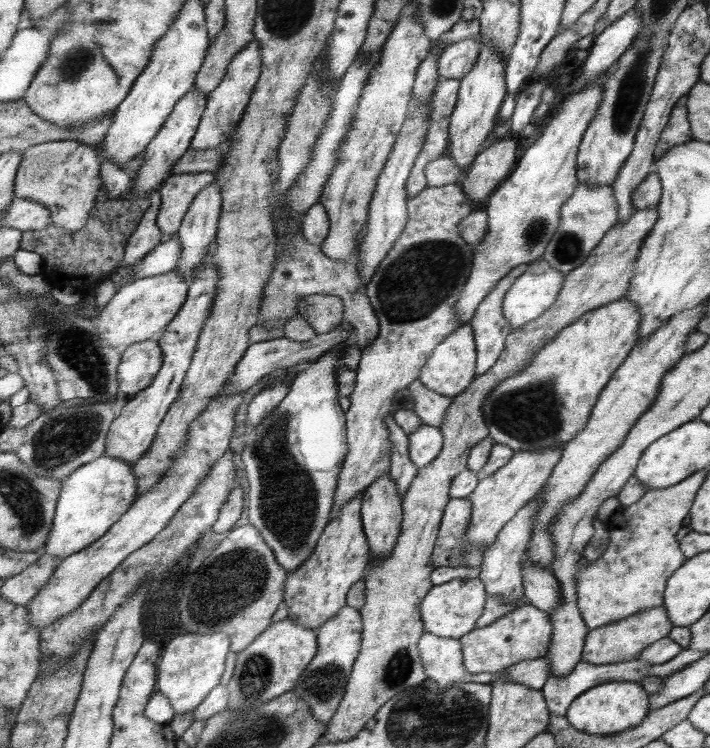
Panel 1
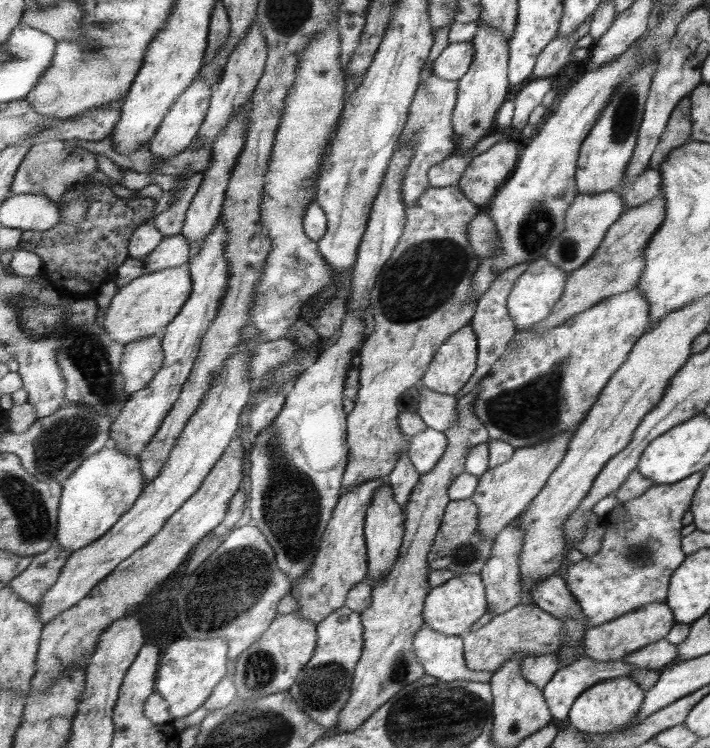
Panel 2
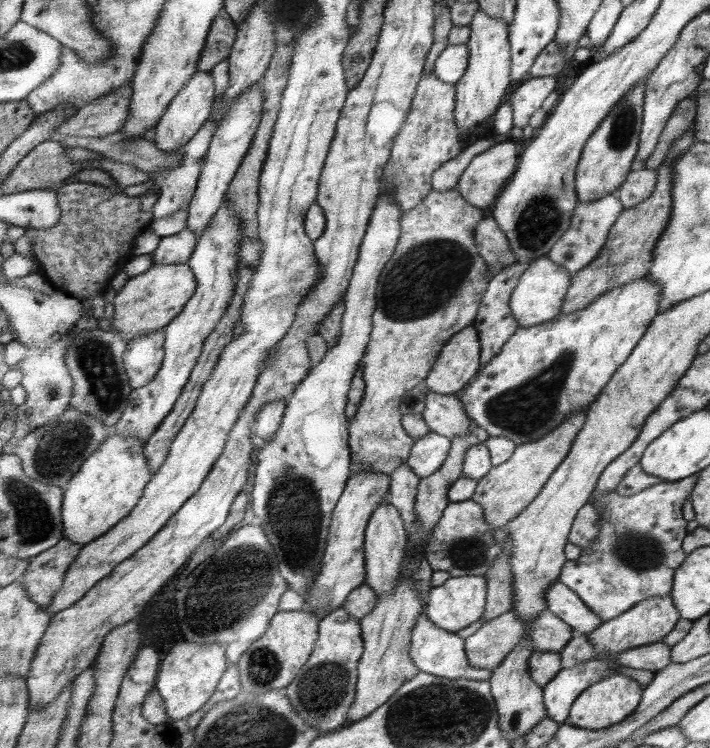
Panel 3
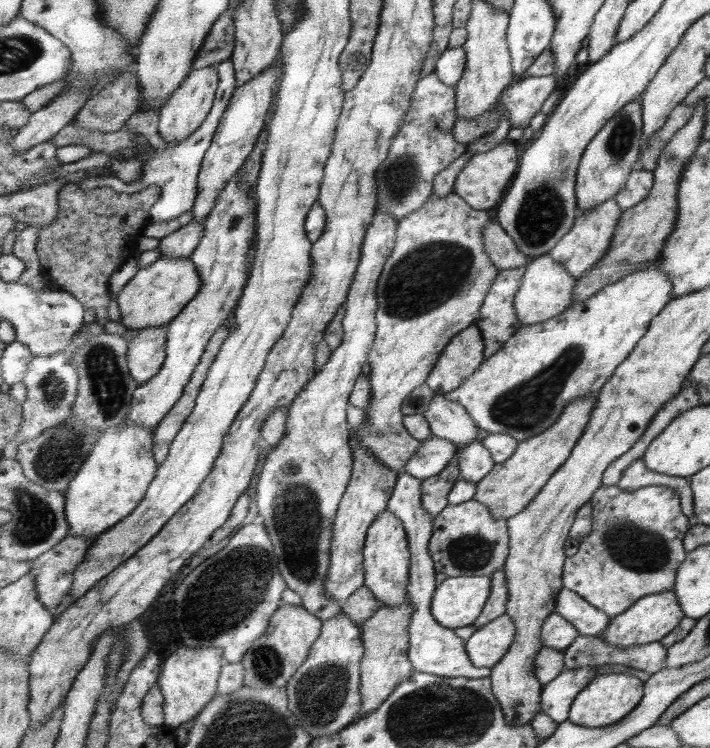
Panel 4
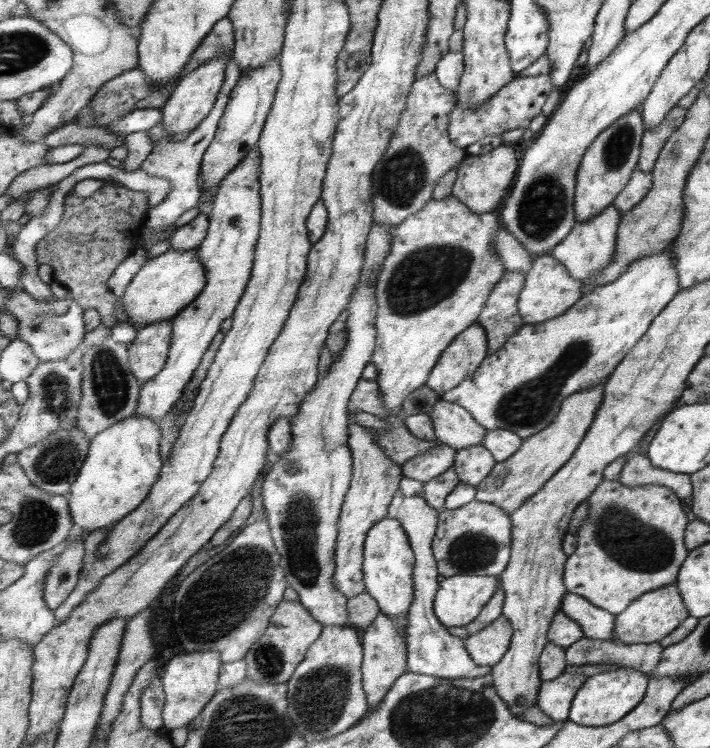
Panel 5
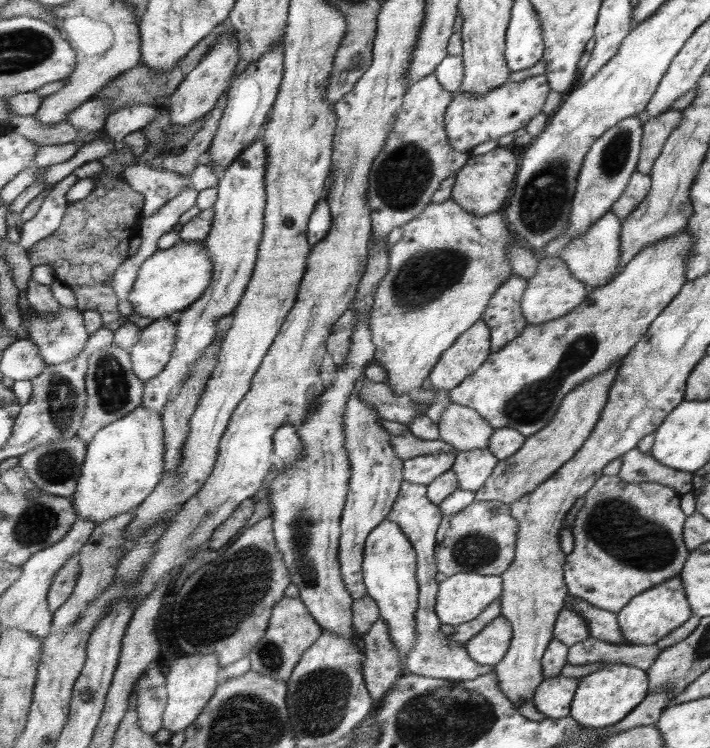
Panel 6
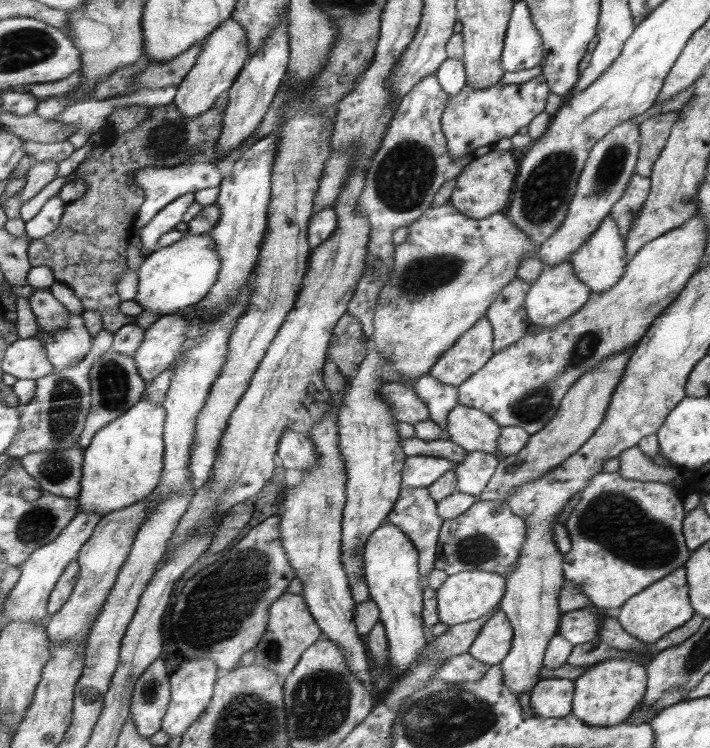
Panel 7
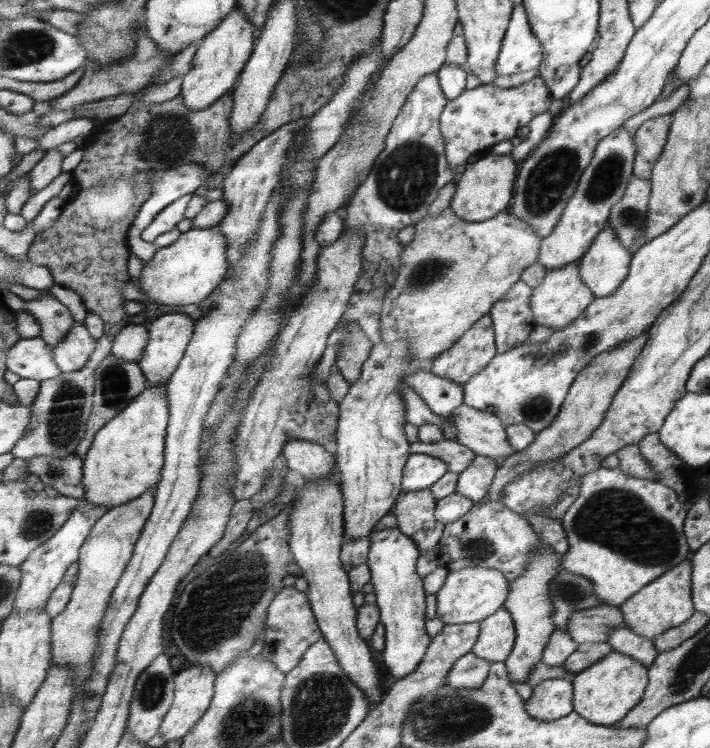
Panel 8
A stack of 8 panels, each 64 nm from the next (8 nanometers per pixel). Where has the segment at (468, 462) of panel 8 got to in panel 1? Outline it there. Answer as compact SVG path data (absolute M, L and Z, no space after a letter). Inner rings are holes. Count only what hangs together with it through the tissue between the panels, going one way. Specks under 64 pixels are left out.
M461 184L428 187L417 198L408 200L409 222L371 282L367 284L370 301L377 318L380 318L381 330L375 342L363 351L360 368L356 370L356 387L350 397L351 408L346 412L349 452L344 469L341 470L340 485L336 490L330 520L335 520L352 498L383 474L390 474L393 466L393 440L389 439L391 433L385 422L387 417L395 416L396 411L391 412L395 394L419 379L437 346L463 326L458 316L456 317L456 302L460 300L461 293L468 284L476 254L474 246L465 242L460 235L460 222L475 210L473 201L465 194Z

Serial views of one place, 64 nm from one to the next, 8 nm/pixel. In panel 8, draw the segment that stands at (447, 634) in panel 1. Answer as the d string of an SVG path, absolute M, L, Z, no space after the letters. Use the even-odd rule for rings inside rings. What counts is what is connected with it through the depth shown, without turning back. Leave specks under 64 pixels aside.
M487 566L449 571L443 586L436 592L438 598L438 618L445 624L480 623L491 617L508 601L512 592L511 582L504 571Z

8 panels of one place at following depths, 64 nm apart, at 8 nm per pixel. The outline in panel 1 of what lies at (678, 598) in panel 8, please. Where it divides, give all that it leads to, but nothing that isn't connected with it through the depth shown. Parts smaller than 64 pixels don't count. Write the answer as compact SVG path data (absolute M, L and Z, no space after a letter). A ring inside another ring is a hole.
M663 606L643 609L639 614L635 614L632 617L591 630L586 638L582 660L601 665L635 660L640 658L641 653L652 642L667 637L672 627L669 614Z

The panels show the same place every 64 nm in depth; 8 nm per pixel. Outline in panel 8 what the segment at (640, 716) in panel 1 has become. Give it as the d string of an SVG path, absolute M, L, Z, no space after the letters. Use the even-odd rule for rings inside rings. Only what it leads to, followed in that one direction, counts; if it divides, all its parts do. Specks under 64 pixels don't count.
M613 651L599 662L583 670L572 680L574 684L574 711L589 722L598 725L613 726L621 722L644 697L649 686L649 670L636 658Z

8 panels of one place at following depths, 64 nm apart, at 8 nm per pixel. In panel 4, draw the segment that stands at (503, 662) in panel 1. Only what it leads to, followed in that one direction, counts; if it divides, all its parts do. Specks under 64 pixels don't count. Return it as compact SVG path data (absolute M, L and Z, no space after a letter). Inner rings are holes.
M553 611L546 618L542 630L542 641L544 646L565 651L576 641L579 635L581 635L579 630L572 622L563 618L558 612ZM507 613L477 629L466 641L473 664L492 669L508 653L516 632L516 622Z

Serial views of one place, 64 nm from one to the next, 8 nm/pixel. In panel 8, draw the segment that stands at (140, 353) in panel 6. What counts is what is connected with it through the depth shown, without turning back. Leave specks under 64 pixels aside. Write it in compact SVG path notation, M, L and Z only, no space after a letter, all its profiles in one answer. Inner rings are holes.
M165 313L159 314L147 325L150 332L149 342L138 362L147 377L147 387L169 382L172 374L178 369L181 359L185 356L189 343L192 341L196 321L184 313Z

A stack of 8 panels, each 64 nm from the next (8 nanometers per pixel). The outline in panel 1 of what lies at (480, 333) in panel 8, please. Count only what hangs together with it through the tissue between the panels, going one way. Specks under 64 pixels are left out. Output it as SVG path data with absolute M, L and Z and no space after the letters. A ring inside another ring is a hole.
M471 324L459 327L455 333L449 335L437 346L429 357L428 364L421 371L422 383L431 390L445 397L455 398L465 393L468 385L471 385L477 375L478 352L476 347L476 335Z

